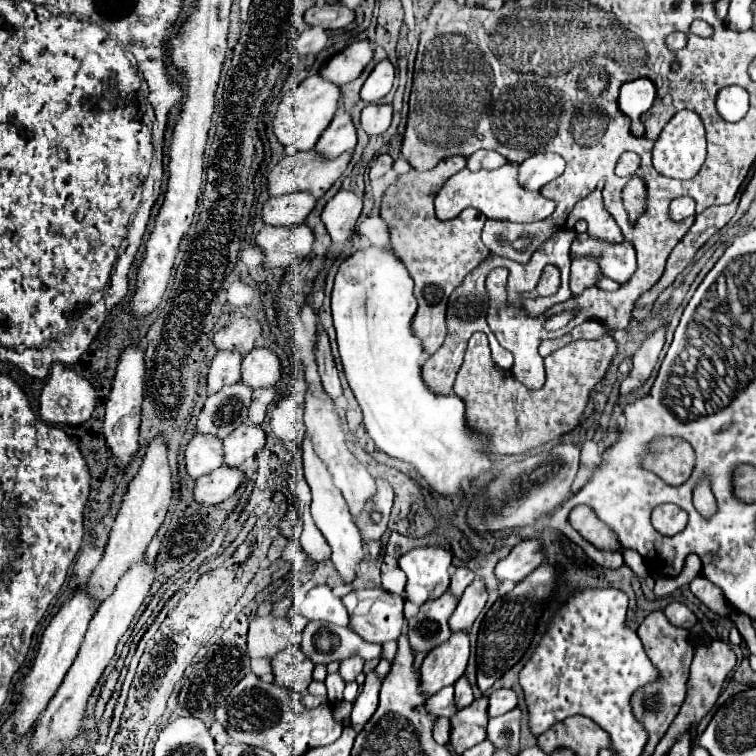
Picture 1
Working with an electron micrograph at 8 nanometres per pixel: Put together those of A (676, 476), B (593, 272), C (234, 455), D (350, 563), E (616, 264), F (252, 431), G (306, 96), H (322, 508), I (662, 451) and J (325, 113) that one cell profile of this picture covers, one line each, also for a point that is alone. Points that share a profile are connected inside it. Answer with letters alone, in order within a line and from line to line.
A I
B
C F
D H
E
G J

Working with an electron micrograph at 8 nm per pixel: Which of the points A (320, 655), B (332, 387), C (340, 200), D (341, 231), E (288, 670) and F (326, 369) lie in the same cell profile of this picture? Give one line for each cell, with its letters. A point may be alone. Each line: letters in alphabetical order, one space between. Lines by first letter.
A
B F
C D
E

